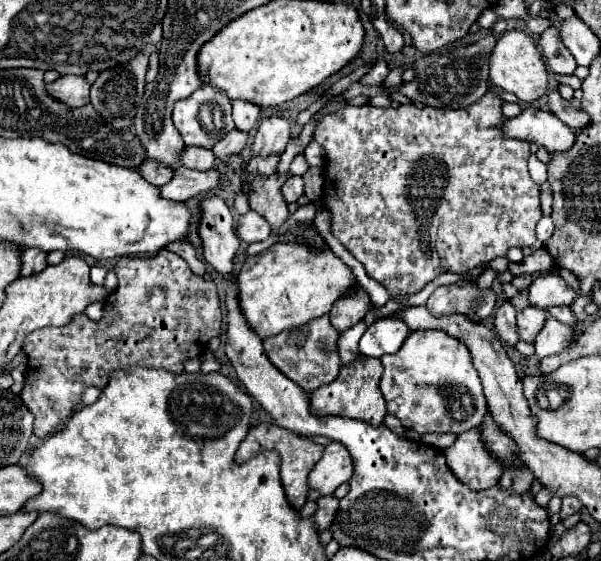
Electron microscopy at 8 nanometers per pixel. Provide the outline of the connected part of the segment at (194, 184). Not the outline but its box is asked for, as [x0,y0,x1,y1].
[160,169,220,201]

